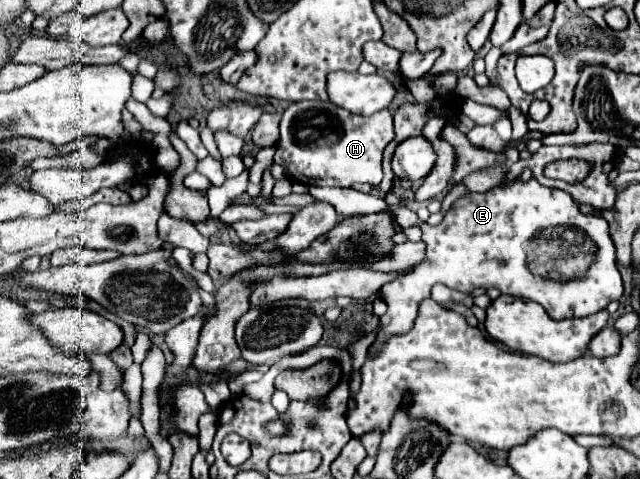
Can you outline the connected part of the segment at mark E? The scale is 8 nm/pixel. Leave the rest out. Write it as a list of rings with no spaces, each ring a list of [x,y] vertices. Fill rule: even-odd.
[[[535,178],[529,182],[515,180],[509,186],[497,186],[485,194],[471,194],[469,198],[461,198],[453,204],[451,212],[439,226],[429,226],[419,222],[417,214],[405,206],[391,206],[385,200],[375,200],[371,196],[363,196],[355,190],[339,190],[339,188],[309,188],[309,194],[317,200],[325,200],[335,204],[337,214],[341,218],[353,214],[369,214],[387,210],[395,214],[397,224],[401,228],[409,228],[419,224],[423,228],[423,242],[427,244],[427,256],[423,262],[415,266],[411,274],[405,274],[389,284],[385,284],[375,296],[387,304],[387,312],[379,318],[379,334],[369,348],[369,356],[377,356],[383,340],[387,336],[399,336],[413,328],[413,322],[419,314],[421,300],[431,296],[431,288],[435,284],[445,284],[455,290],[471,292],[479,286],[483,288],[499,288],[503,294],[527,298],[539,302],[547,314],[555,320],[563,318],[579,318],[595,314],[607,308],[613,298],[623,296],[623,280],[617,270],[615,246],[609,236],[609,224],[601,216],[587,216],[579,212],[575,200],[555,188],[541,186]],[[555,226],[569,226],[579,228],[593,244],[595,244],[595,258],[589,262],[583,278],[573,280],[553,280],[547,276],[537,276],[527,266],[527,242],[535,240],[541,232],[555,228]]]

